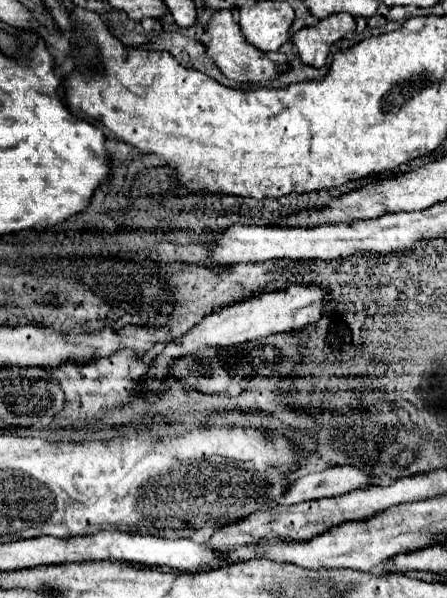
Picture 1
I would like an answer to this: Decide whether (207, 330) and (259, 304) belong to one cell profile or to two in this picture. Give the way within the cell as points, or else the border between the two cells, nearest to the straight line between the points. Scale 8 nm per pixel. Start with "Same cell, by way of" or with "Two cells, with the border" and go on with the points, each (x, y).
Same cell, by way of (257, 312)

